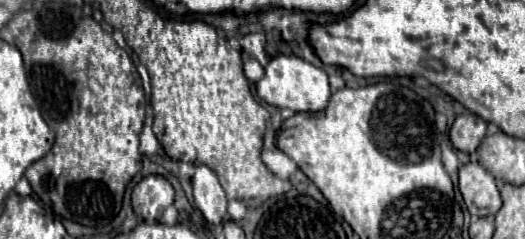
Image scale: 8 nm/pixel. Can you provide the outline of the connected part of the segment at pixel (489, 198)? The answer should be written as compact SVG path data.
M466 163L460 167L458 187L470 215L486 217L494 215L502 207L496 179L480 163Z

